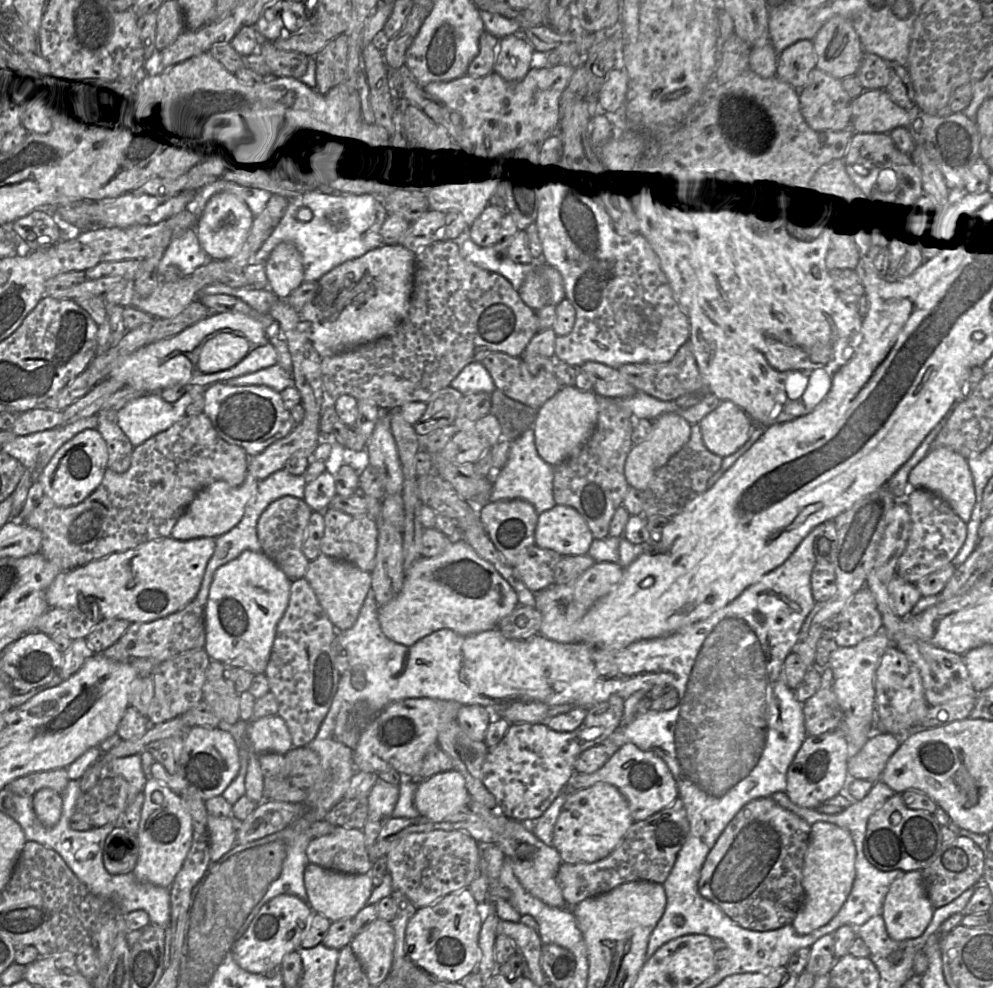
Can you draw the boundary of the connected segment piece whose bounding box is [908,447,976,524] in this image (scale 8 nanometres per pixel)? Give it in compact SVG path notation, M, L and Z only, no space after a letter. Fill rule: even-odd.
M934 448L911 470L908 478L910 489L922 488L943 498L955 513L967 524L976 502L973 477L967 459L948 448Z

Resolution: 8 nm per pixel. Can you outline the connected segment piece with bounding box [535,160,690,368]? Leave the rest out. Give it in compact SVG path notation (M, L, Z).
M559 160L548 178L540 183L535 224L542 246L541 260L561 274L566 298L575 309L571 332L556 336L555 360L576 368L586 362L598 362L612 368L636 363L664 363L670 361L688 341L689 319L649 242L640 233L620 235L601 204L585 195L560 188Z

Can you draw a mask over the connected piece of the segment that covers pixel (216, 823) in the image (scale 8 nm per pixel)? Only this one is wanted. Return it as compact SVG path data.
M207 817L211 861L218 861L236 844L236 825L231 818Z

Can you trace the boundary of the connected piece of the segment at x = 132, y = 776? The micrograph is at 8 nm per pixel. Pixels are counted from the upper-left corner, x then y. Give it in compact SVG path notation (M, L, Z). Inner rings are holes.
M140 755L115 758L103 762L100 779L120 776L128 783L127 806L129 806L143 789L148 780L141 766Z

